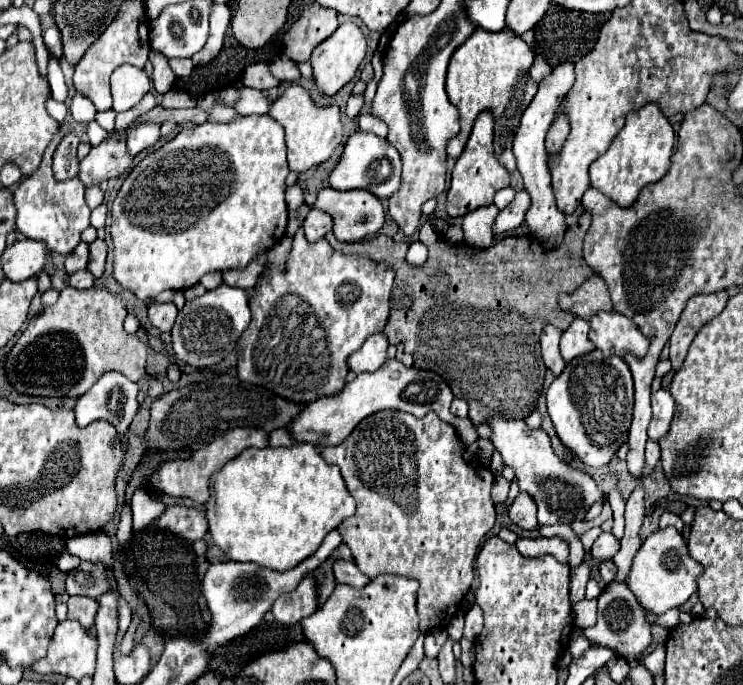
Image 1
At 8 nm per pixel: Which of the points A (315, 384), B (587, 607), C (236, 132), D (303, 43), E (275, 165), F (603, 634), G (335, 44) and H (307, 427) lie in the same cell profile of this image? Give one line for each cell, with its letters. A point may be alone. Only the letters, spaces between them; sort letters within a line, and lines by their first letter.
A
B
C E
D
F
G
H

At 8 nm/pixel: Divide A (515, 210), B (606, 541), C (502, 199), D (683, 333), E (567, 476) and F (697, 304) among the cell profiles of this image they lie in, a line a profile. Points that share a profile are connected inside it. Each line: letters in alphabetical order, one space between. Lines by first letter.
A
B
C
D F
E

